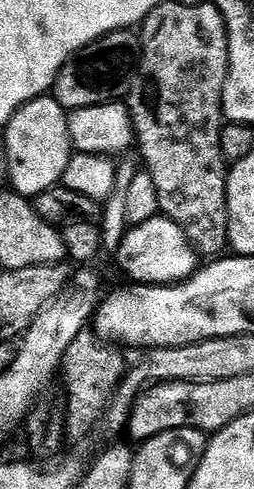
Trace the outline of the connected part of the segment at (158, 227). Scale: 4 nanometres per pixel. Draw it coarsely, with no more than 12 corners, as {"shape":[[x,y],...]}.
{"shape":[[172,220],[135,223],[116,249],[138,285],[179,284],[200,267]]}

